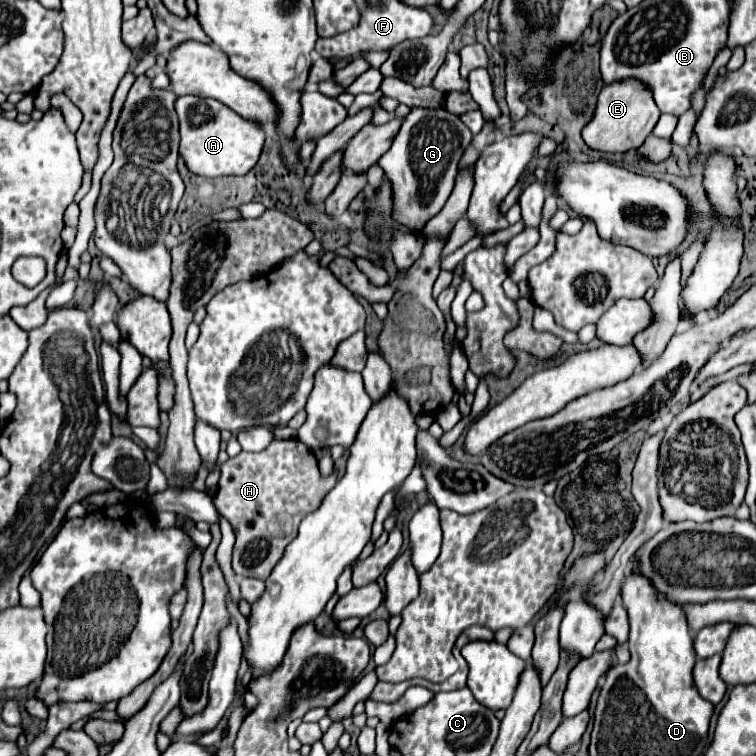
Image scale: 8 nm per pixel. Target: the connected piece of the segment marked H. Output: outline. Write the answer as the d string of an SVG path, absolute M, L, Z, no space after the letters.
M273 440L261 452L241 452L229 458L225 466L221 464L219 490L213 502L231 522L237 536L233 572L239 578L269 578L285 546L297 536L299 522L317 510L335 482L335 474L325 480L321 478L313 452L299 440Z

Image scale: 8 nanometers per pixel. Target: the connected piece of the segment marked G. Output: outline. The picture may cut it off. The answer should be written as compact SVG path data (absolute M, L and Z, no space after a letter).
M411 108L391 148L379 158L379 166L393 186L393 216L399 224L423 232L425 222L445 206L457 176L457 162L471 140L473 134L459 116L453 116L443 108Z

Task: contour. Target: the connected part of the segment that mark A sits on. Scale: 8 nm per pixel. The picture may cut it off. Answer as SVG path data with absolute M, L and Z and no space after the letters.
M177 96L175 110L179 116L181 132L179 154L185 160L189 172L205 178L243 176L257 164L265 132L255 122L241 118L239 114L235 114L213 98Z

